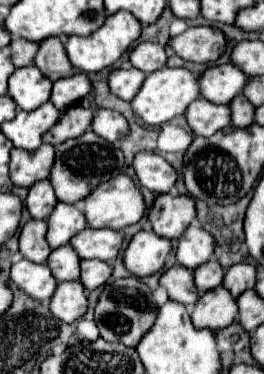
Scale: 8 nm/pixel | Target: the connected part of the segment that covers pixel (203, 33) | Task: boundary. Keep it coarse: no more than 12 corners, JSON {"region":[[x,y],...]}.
{"region":[[188,27],[170,39],[184,61],[214,63],[226,35],[212,27]]}

